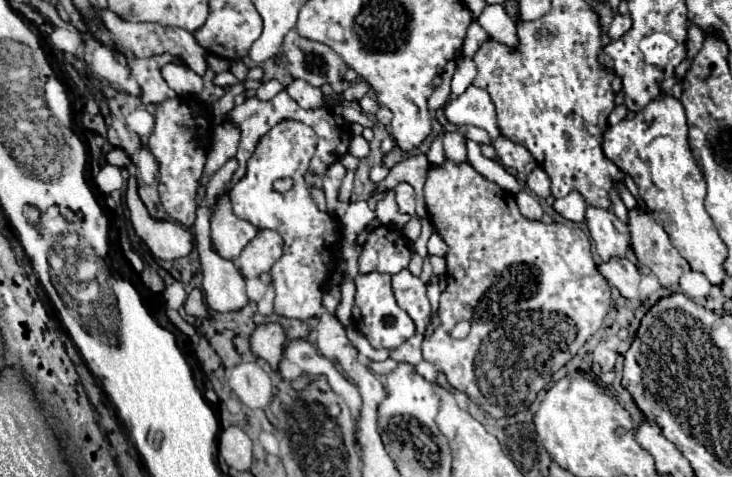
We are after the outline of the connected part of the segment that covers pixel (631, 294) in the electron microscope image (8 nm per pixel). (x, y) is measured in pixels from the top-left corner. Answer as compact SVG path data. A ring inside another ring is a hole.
M610 260L598 266L598 270L602 272L602 276L612 282L620 294L636 304L644 304L648 302L646 298L640 296L638 286L640 286L640 272L636 268L636 264L632 264L630 260Z

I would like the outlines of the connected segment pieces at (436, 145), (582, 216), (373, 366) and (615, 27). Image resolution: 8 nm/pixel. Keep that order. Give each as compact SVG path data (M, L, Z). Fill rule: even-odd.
M436 136L436 138L434 138L432 148L430 148L430 152L428 152L428 160L430 160L432 166L438 166L438 164L442 164L442 162L446 160L444 154L442 154L442 136Z
M570 192L568 196L558 198L554 202L554 210L572 222L584 222L586 220L586 208L588 208L588 202L580 192Z
M388 358L388 360L384 360L384 362L370 362L368 368L370 368L372 372L376 372L376 374L388 374L388 372L392 372L392 370L396 368L396 360Z
M616 14L612 24L610 24L610 30L608 30L608 36L618 40L622 38L628 30L632 28L632 20L630 20L630 14Z

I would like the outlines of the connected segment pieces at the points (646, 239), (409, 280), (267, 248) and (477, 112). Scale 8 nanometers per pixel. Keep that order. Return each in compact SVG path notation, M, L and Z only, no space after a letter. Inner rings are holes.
M640 202L640 212L630 210L628 228L632 232L632 250L640 264L648 266L658 276L660 286L676 286L684 272L690 272L688 262L672 246L664 228L652 220L646 206Z
M410 270L392 276L394 296L400 308L404 308L416 324L416 332L424 332L430 322L430 302L426 296L426 286L420 278L412 276Z
M260 230L258 236L242 250L242 256L236 260L244 278L258 278L264 272L270 272L274 262L282 256L282 236L274 230Z
M468 88L462 96L444 106L444 116L450 124L472 124L484 128L492 138L500 136L496 108L490 94L482 88Z

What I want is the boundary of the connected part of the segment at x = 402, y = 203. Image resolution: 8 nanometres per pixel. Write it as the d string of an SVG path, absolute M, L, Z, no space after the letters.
M400 182L400 184L394 188L394 192L396 192L396 202L398 202L400 212L414 214L414 208L416 208L414 188L412 188L408 182Z

